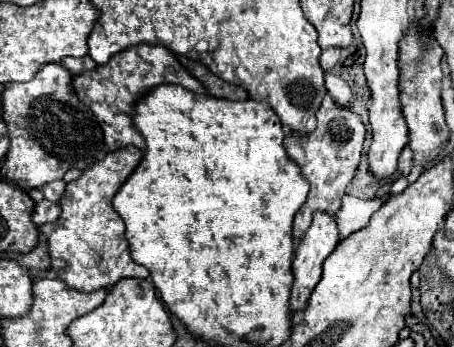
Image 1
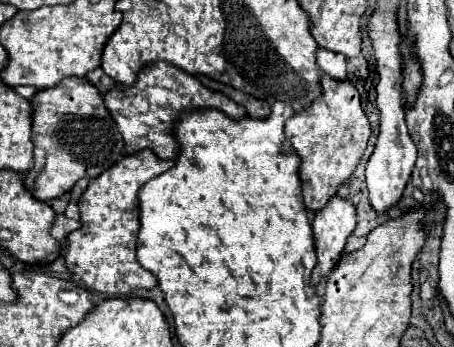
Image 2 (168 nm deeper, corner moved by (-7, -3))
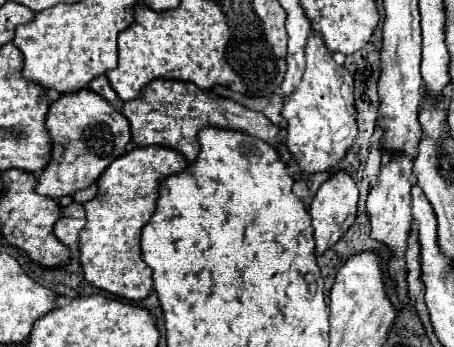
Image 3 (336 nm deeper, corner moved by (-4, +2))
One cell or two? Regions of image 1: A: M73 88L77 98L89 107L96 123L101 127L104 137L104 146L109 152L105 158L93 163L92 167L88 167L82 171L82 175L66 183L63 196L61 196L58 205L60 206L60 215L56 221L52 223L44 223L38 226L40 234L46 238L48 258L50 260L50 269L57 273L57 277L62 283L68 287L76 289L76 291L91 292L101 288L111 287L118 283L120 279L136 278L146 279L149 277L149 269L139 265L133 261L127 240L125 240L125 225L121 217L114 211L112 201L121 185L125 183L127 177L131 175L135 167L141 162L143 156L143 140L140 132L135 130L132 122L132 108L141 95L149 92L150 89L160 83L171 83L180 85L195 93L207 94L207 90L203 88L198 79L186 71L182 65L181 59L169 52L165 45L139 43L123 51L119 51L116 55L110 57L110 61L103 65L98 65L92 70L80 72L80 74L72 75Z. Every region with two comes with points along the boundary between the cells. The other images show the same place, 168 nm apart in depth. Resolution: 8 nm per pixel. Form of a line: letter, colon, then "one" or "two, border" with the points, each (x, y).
A: two, border (142, 149), (132, 144), (127, 144), (109, 151)

